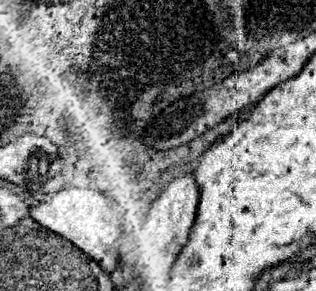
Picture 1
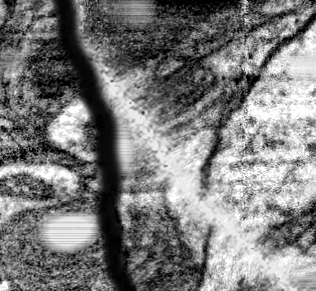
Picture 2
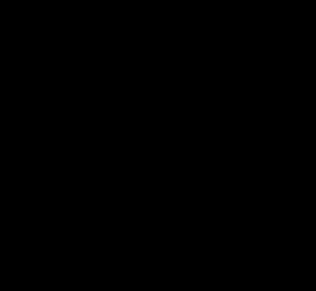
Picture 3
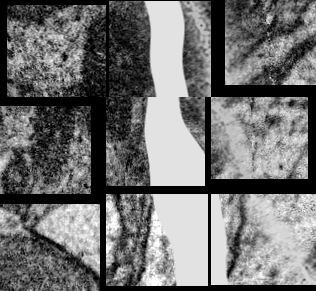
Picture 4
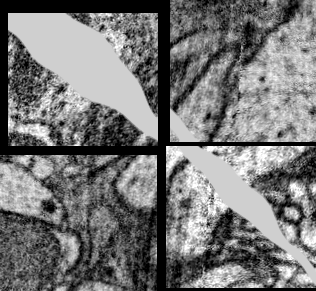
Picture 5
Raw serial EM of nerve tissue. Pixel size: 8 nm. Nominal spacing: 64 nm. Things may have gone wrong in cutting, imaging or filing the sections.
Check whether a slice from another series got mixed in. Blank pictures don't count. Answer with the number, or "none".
none

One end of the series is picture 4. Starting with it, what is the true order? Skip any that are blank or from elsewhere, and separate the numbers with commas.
4, 1, 2, 5

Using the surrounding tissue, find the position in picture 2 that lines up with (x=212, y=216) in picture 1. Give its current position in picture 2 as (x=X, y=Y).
(x=223, y=188)

